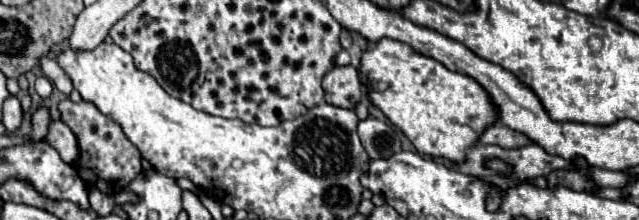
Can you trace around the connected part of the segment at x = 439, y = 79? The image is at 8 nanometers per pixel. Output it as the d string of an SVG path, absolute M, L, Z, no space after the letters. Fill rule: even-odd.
M384 38L368 46L358 70L368 88L368 98L408 136L420 154L462 164L466 150L498 120L496 104L474 78L452 72L438 60L412 52L408 44ZM380 82L390 84L390 88L380 90Z

